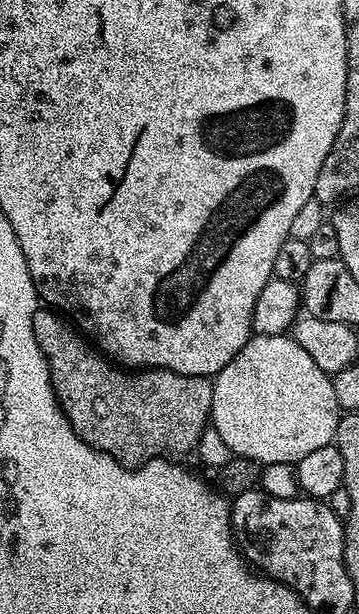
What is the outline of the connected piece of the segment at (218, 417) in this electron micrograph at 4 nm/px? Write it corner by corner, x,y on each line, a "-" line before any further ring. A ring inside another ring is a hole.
252,334
247,344
214,376
213,405
209,416
213,427
221,435
235,457
252,459
257,464
299,463
301,457
321,449
321,445
334,443
341,412
337,396
333,393
331,376
317,369
313,357
297,345
290,334
256,335

